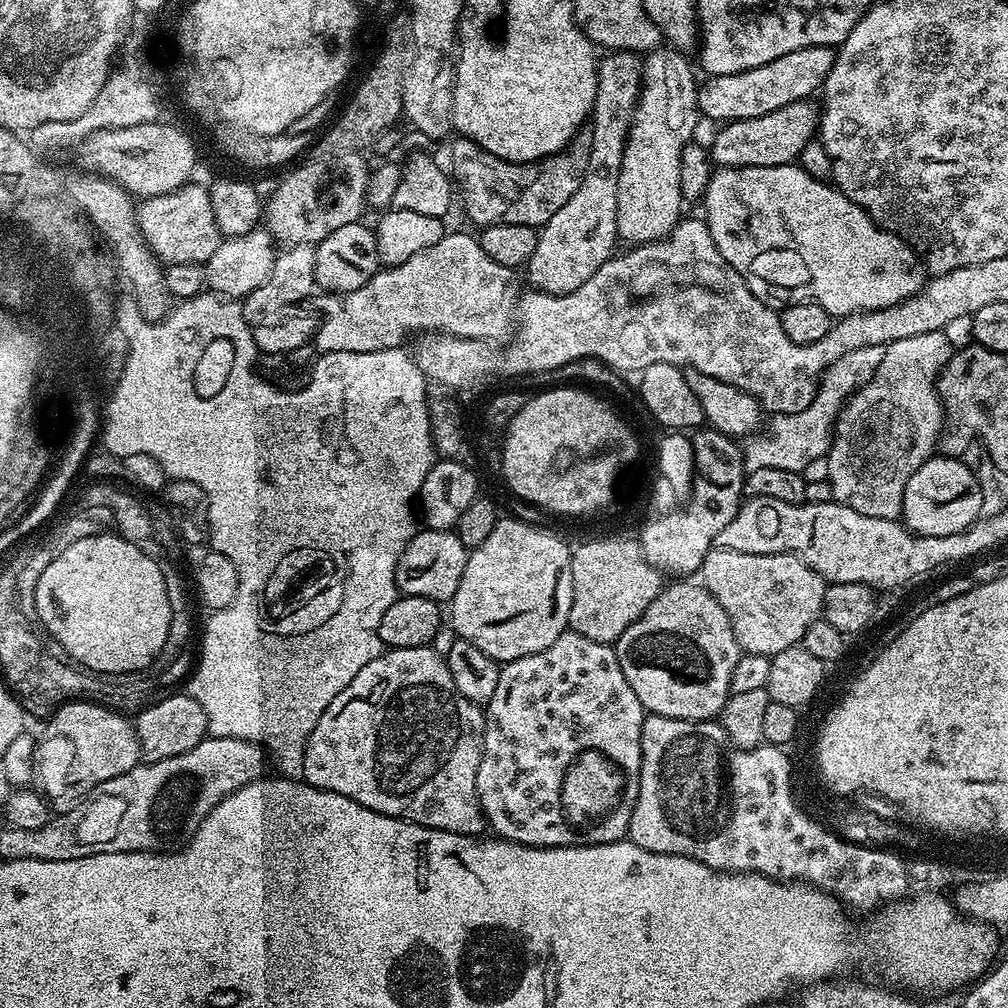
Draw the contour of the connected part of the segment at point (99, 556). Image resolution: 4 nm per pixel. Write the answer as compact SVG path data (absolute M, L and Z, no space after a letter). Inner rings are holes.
M115 534L82 538L80 541L66 547L66 550L62 550L58 554L58 558L54 558L50 562L50 566L46 567L46 570L42 572L42 576L37 580L34 610L38 614L40 621L44 623L44 629L60 643L60 647L64 649L68 659L79 665L81 669L92 674L101 674L100 672L125 674L148 670L148 667L152 664L152 659L155 658L156 660L161 655L163 644L166 642L166 634L174 630L170 626L170 599L166 598L166 582L162 582L160 561L142 554L142 550L138 550L136 543L131 544Z

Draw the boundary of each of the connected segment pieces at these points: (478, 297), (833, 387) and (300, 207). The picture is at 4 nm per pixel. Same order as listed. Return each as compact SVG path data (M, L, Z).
M464 230L449 231L434 246L406 258L406 262L381 267L358 290L329 292L315 297L314 308L320 314L320 325L314 337L316 352L373 352L401 347L408 335L426 332L445 332L467 340L485 342L507 341L514 332L516 318L516 280L513 269L498 266L486 250L482 250L475 235L467 236Z
M878 344L874 346L858 346L858 350L850 350L848 354L842 354L842 358L838 358L838 362L831 364L824 371L823 376L820 377L820 385L814 394L814 402L810 402L810 406L806 406L806 410L798 410L794 414L786 414L785 416L773 415L771 417L772 432L764 430L759 434L747 437L742 444L745 473L754 470L794 470L803 473L804 468L810 467L815 460L823 461L827 457L828 447L832 444L832 430L836 426L836 419L840 417L840 412L844 409L845 402L863 384L870 382L870 378L874 378L874 374L878 370L878 362L882 362L884 350L885 345Z
M338 152L301 168L293 167L293 172L273 190L262 208L262 220L273 241L285 240L283 243L288 246L315 246L341 226L357 223L366 209L370 175L370 164L362 157L360 152Z

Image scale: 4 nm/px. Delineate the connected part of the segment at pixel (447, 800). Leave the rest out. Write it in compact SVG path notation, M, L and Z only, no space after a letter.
M435 647L426 648L390 648L381 652L374 662L366 662L358 674L354 674L354 682L342 690L326 706L322 718L318 718L318 726L310 734L310 738L304 747L304 775L303 779L316 788L330 790L358 802L375 812L381 812L387 816L396 816L399 820L408 820L411 824L421 824L427 828L446 830L463 836L479 836L485 831L486 821L484 812L480 809L480 799L476 789L478 778L478 766L484 749L484 713L481 705L470 702L454 686L454 678L450 678L447 659L435 652Z

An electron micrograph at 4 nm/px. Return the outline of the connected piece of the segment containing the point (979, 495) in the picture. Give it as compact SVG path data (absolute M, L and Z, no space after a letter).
M940 455L929 456L926 462L922 462L922 466L918 466L918 470L914 470L914 474L910 474L910 482L906 482L902 523L919 536L964 532L981 519L986 508L984 489L976 473L963 459L955 460L952 456Z

